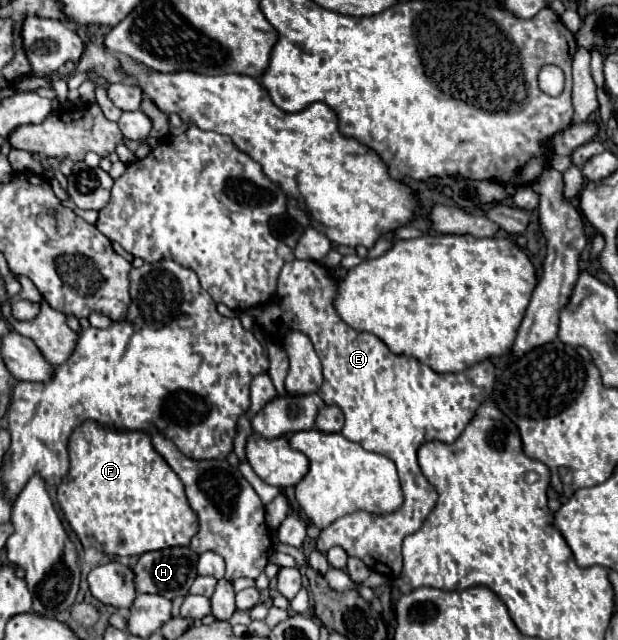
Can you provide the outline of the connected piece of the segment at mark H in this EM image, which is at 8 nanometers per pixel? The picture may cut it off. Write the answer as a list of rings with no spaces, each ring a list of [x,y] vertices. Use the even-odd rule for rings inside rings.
[[[171,547],[143,553],[133,567],[133,573],[137,593],[157,593],[173,601],[175,597],[183,597],[189,593],[189,587],[197,577],[197,553],[193,553],[189,547]]]

